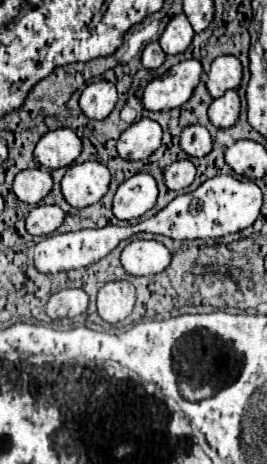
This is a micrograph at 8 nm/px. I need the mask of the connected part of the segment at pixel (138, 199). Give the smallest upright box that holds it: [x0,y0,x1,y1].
[113,173,157,221]

